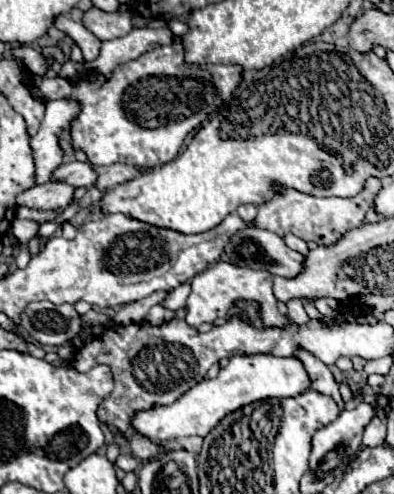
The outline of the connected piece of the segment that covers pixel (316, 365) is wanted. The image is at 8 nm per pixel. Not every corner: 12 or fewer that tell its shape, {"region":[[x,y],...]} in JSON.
{"region":[[307,349],[293,355],[309,373],[311,387],[331,395],[339,409],[343,401],[339,385],[323,361]]}

